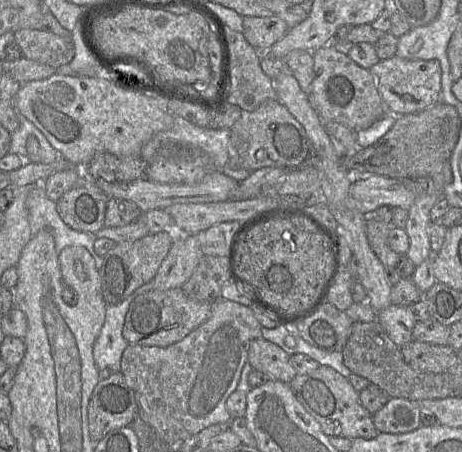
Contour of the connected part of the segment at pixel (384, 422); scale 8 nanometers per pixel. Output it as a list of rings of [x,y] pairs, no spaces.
[[[399,397],[390,398],[372,415],[372,420],[379,433],[403,434],[421,426],[420,410],[416,402]]]

